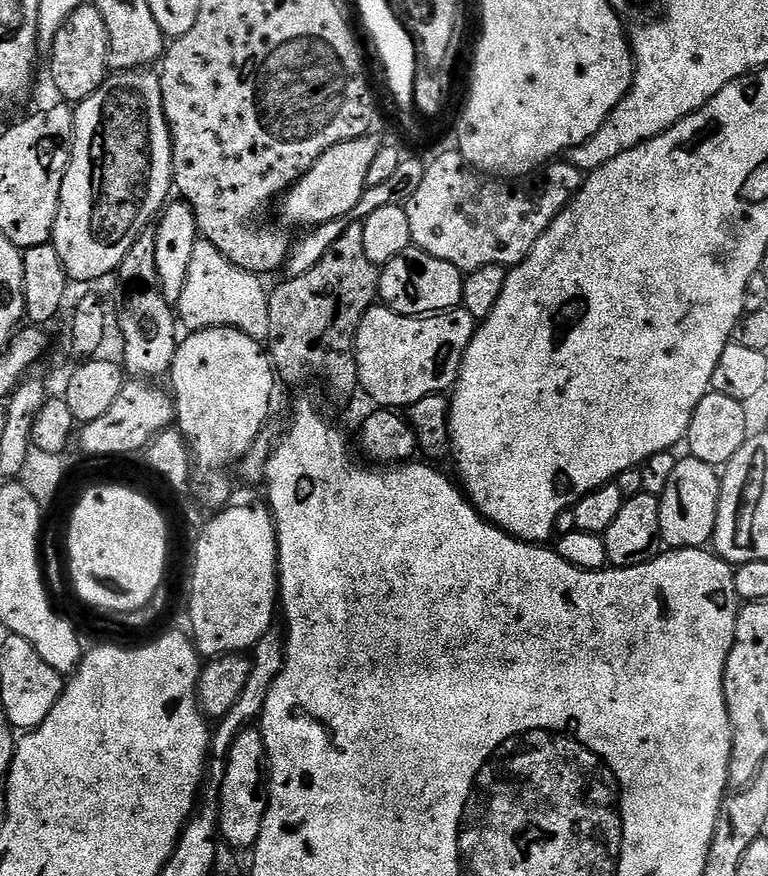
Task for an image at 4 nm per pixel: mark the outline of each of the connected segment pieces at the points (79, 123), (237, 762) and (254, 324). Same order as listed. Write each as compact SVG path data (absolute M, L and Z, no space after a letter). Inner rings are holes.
M151 67L135 68L125 72L112 72L97 92L90 94L90 98L79 101L74 108L72 153L62 178L58 218L54 222L54 230L50 241L54 246L54 250L58 250L58 258L62 262L64 273L68 276L69 281L100 280L103 276L111 277L116 269L120 267L122 258L126 258L126 250L130 250L130 246L134 246L134 242L142 234L142 230L149 227L157 219L158 213L165 207L166 201L169 199L169 197L167 198L168 191L171 193L173 188L172 139L170 138L170 130L168 129L166 114L162 106L162 86L160 85L159 75Z
M259 727L244 728L223 761L224 777L220 780L220 808L218 807L218 836L233 850L251 850L258 842L260 827L264 821L266 799L266 757L264 739Z
M203 238L197 239L194 255L190 258L190 270L186 270L186 282L182 286L178 305L178 320L188 327L189 333L203 328L236 328L261 342L270 334L269 289L255 272L247 272L234 266L220 251Z

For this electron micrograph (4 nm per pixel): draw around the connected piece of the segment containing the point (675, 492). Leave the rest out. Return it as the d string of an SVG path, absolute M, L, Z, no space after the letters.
M688 454L677 459L674 475L660 497L660 538L669 549L702 548L711 541L718 518L721 473Z

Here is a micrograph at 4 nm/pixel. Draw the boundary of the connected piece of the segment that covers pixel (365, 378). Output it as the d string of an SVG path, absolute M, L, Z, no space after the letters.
M373 306L362 318L354 341L359 387L373 400L373 405L393 410L407 410L414 402L422 402L422 398L447 393L455 385L462 358L477 327L477 320L463 306L453 308L450 312L422 317L403 316L389 308Z

